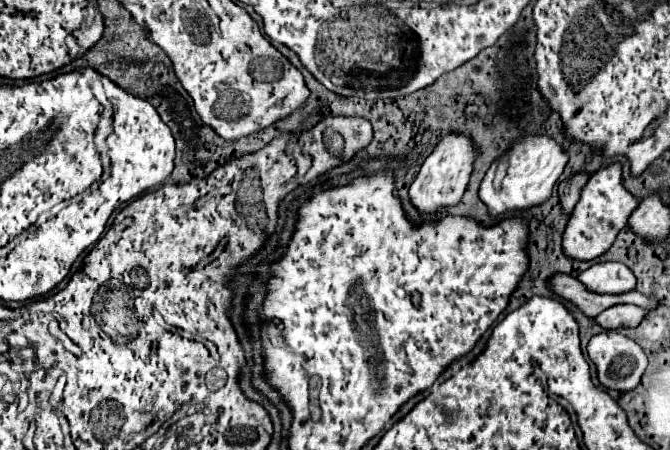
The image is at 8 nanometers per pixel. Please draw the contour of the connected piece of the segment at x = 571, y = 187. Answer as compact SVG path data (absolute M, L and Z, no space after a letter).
M577 174L577 176L571 176L569 180L559 184L559 204L561 204L561 210L565 214L573 212L573 208L579 202L581 190L587 184L587 180L589 180L587 174Z

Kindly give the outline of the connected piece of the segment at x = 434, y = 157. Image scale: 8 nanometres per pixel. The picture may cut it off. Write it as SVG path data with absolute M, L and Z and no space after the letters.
M447 134L429 154L429 158L423 162L419 174L409 186L409 200L417 208L417 212L427 216L427 214L435 214L443 206L459 204L467 188L469 174L473 170L473 160L475 160L475 148L471 146L471 140L467 136Z

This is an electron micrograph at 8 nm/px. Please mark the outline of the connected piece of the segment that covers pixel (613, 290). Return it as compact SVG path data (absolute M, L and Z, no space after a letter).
M597 262L579 274L579 282L597 294L625 294L635 288L633 272L621 262Z

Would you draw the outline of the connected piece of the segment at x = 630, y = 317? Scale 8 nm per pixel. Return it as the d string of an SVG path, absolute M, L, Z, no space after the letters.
M615 304L607 310L603 310L595 322L605 328L605 330L615 330L615 328L633 328L637 326L645 316L645 310L635 306L635 304Z

